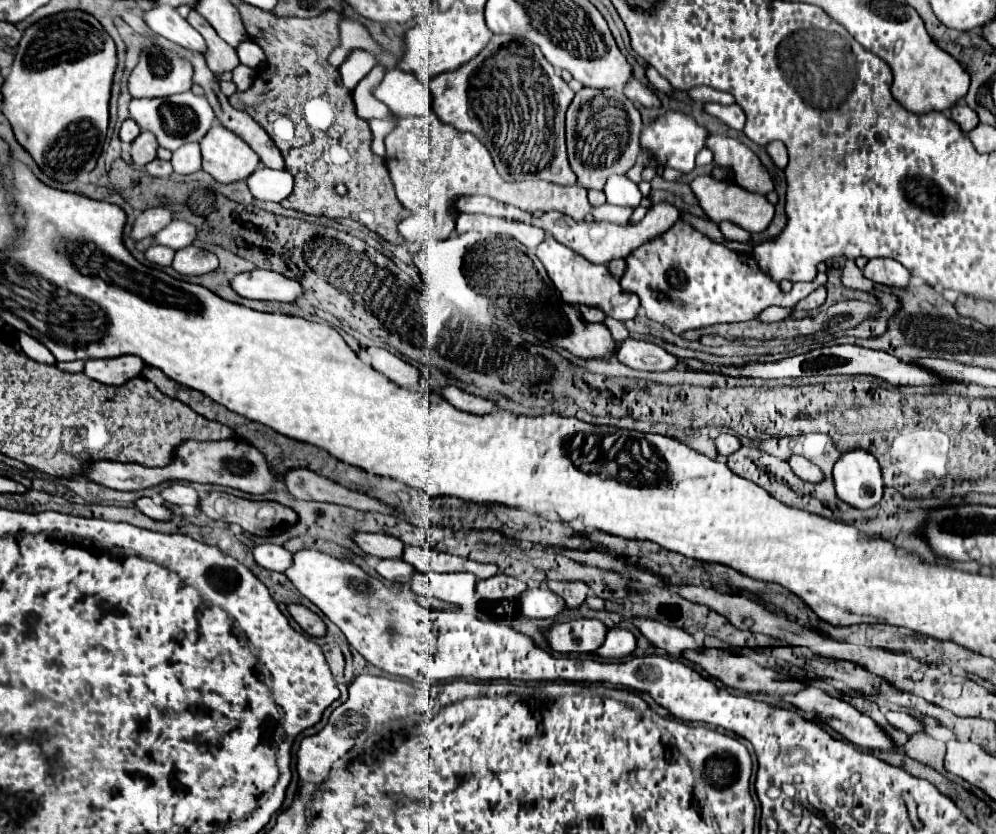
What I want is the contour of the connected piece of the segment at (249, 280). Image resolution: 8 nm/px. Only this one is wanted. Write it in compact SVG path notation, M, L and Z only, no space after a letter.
M254 269L250 273L234 275L230 283L236 293L248 299L294 303L304 295L300 283L288 279L278 271L266 271L266 269Z

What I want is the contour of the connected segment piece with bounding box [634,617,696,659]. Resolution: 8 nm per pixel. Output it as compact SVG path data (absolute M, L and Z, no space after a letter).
M636 617L634 625L648 637L648 641L654 647L664 649L670 655L676 655L676 659L682 655L682 651L696 649L694 647L694 639L686 631L680 631L680 627L678 629L676 627L668 627L668 625L662 625L658 621L644 619L644 617Z

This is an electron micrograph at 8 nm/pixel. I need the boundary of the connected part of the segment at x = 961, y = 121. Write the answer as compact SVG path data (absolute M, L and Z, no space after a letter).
M958 101L958 103L952 107L952 119L960 125L960 129L962 129L964 133L972 131L972 129L980 123L976 111L972 111L964 101Z

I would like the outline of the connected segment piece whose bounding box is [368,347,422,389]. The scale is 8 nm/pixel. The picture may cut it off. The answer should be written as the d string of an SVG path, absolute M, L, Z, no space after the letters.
M368 347L368 355L370 355L370 365L376 371L384 373L390 381L398 383L400 387L414 387L414 389L420 387L422 373L414 365L402 361L400 357L380 347Z

